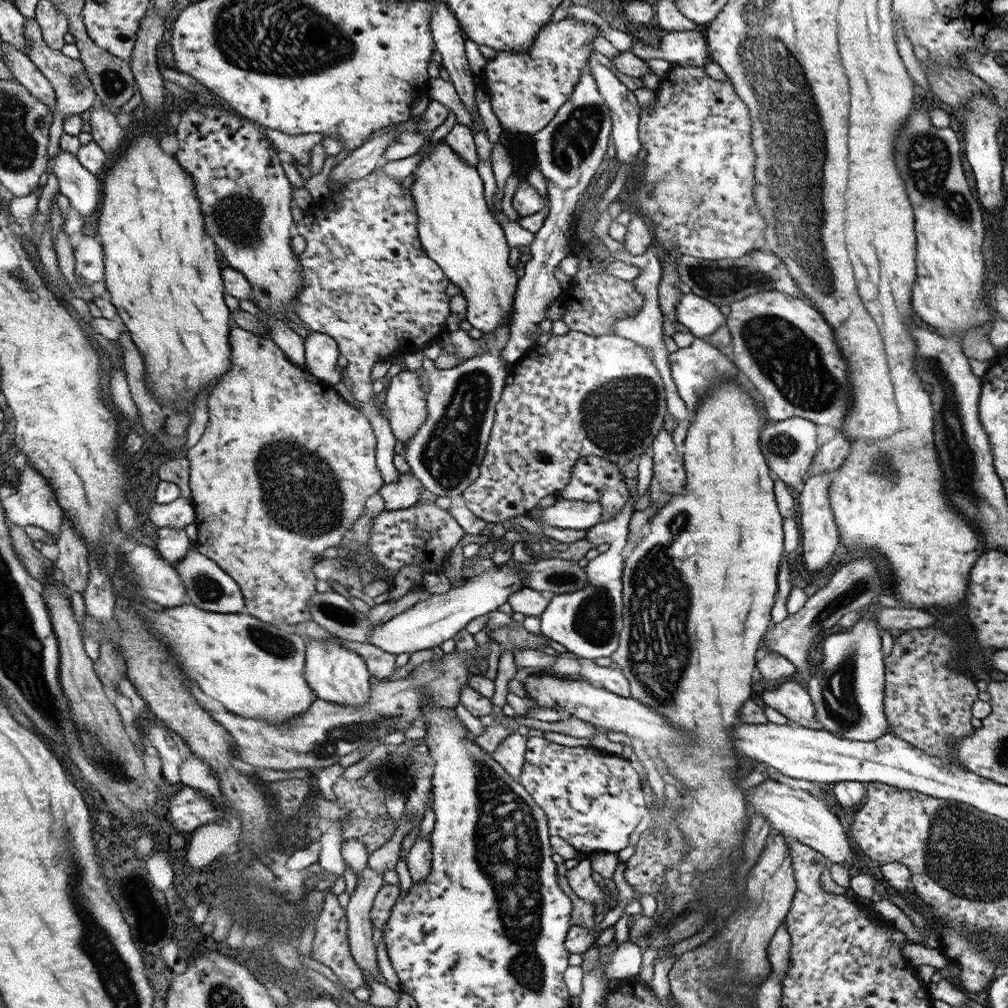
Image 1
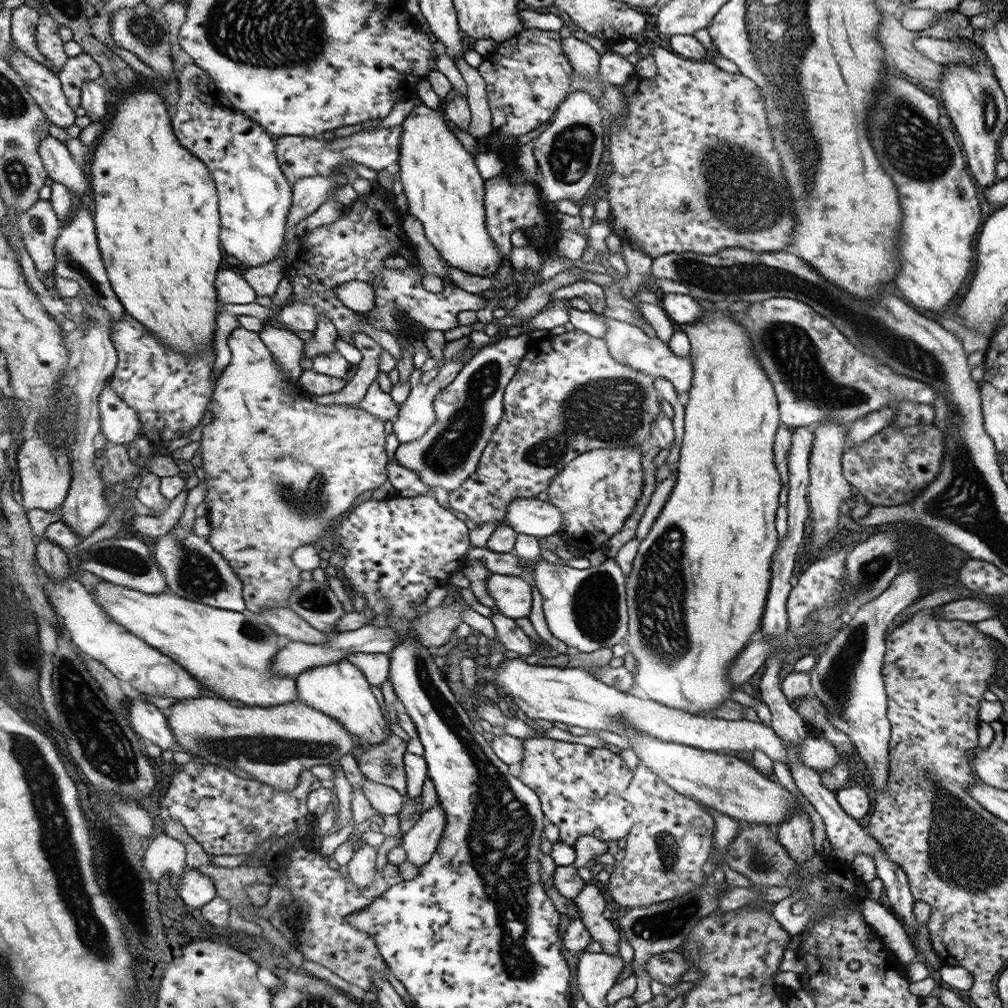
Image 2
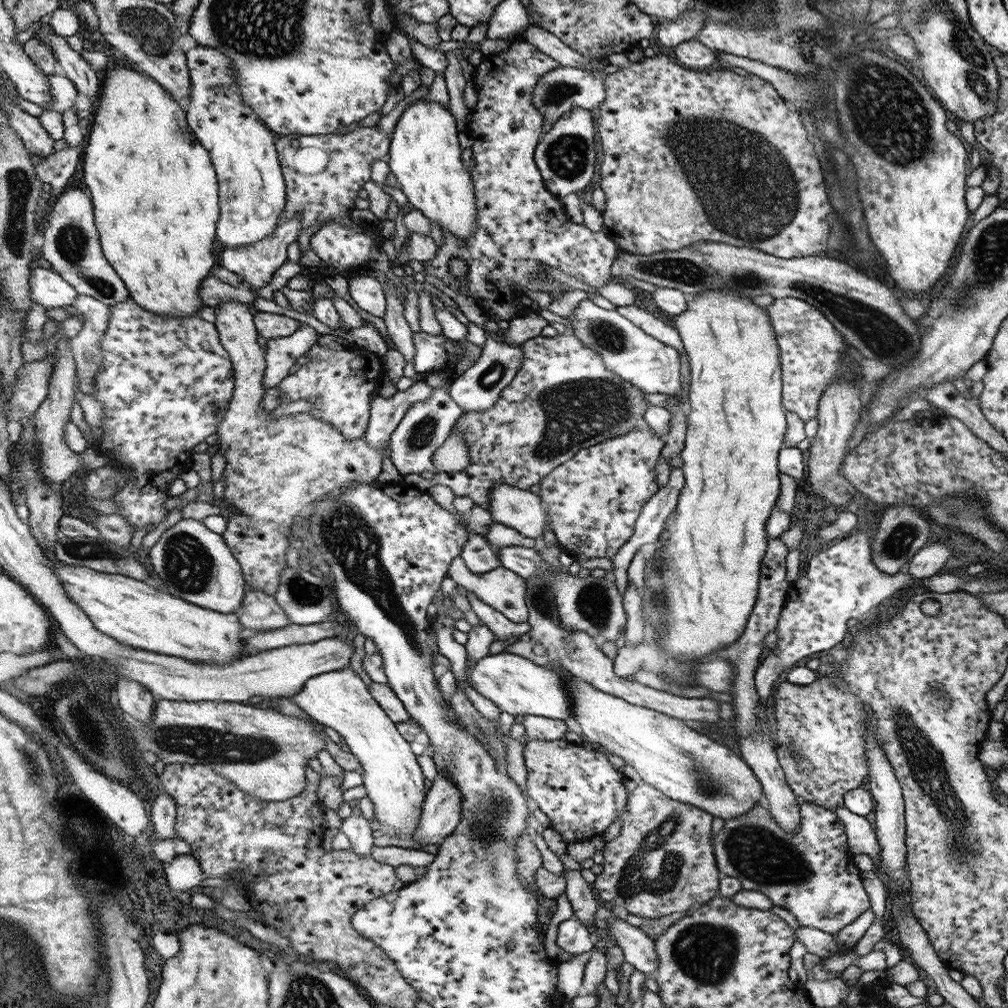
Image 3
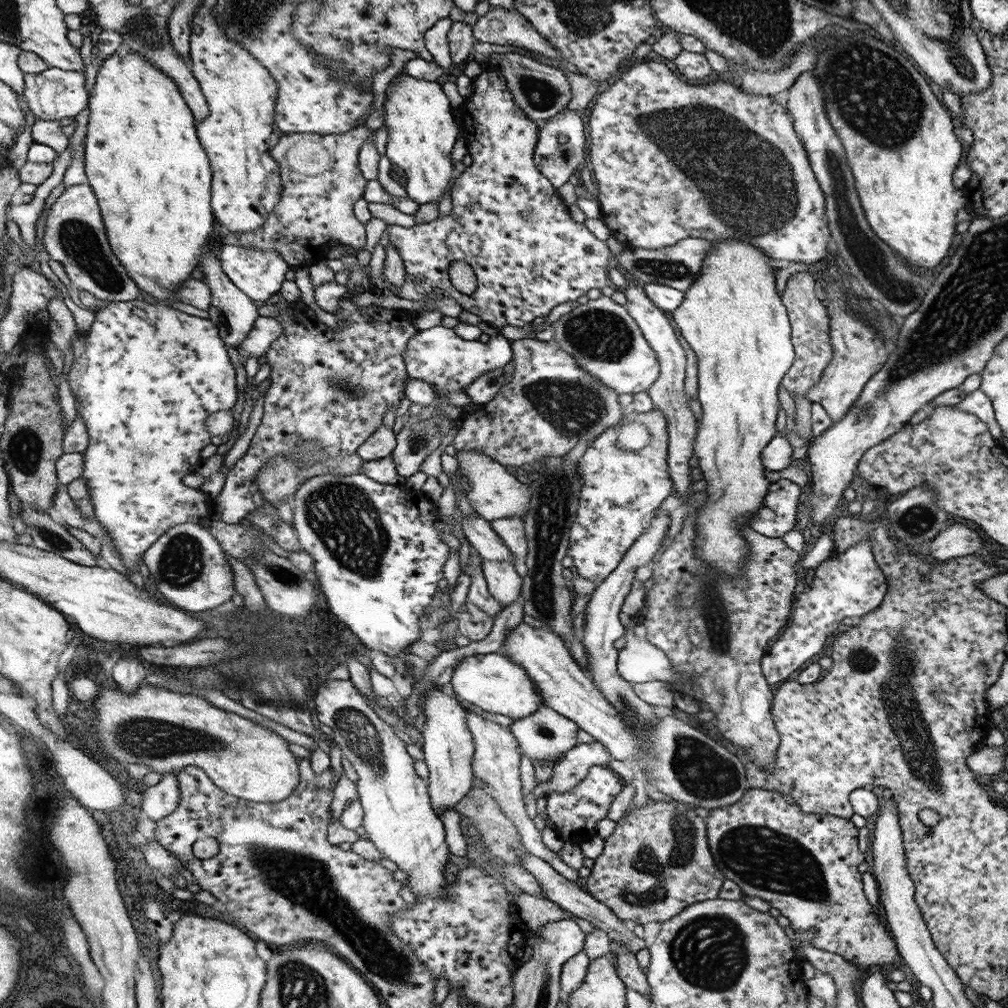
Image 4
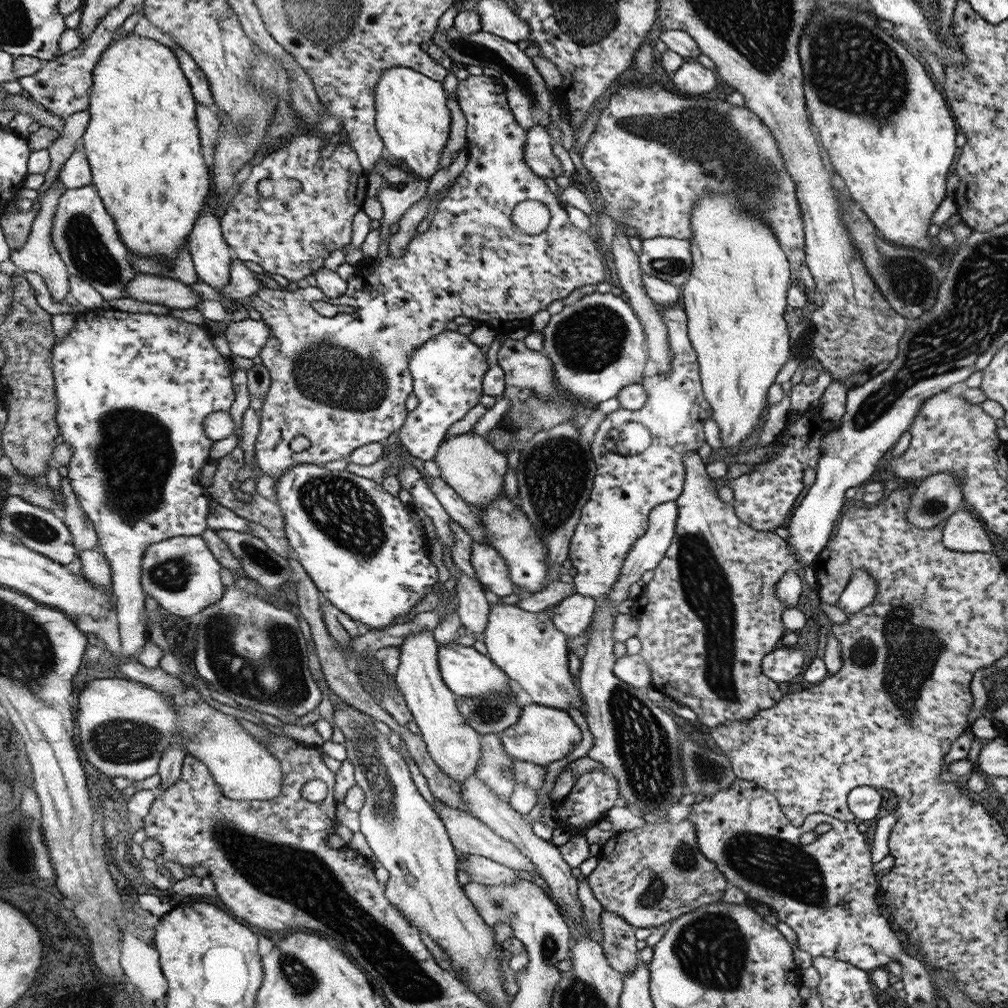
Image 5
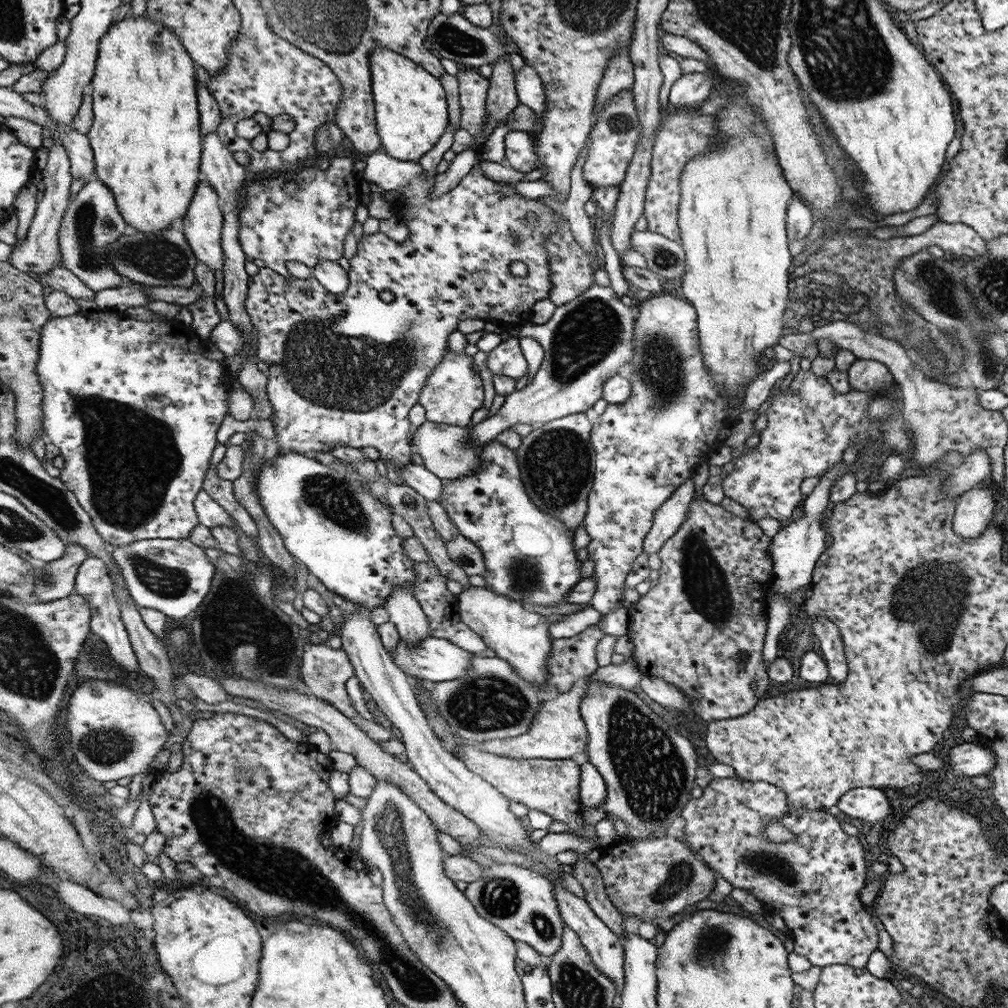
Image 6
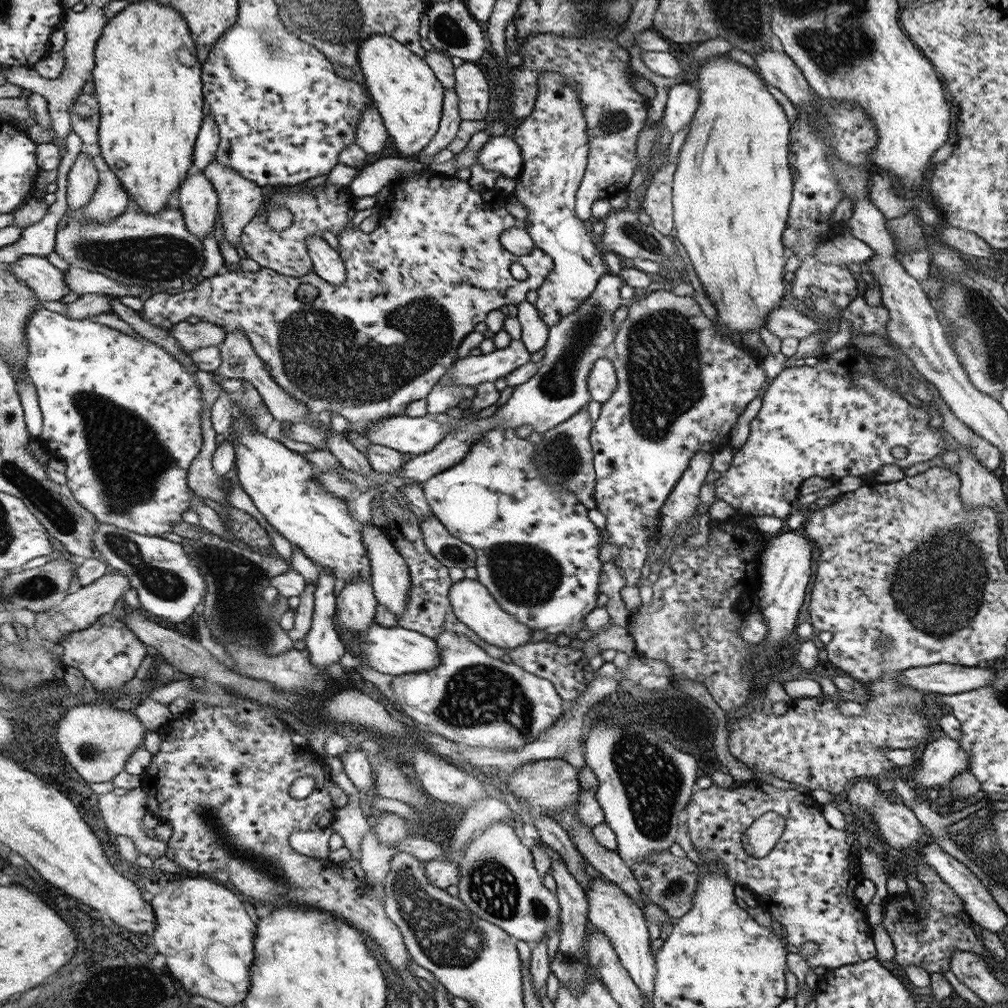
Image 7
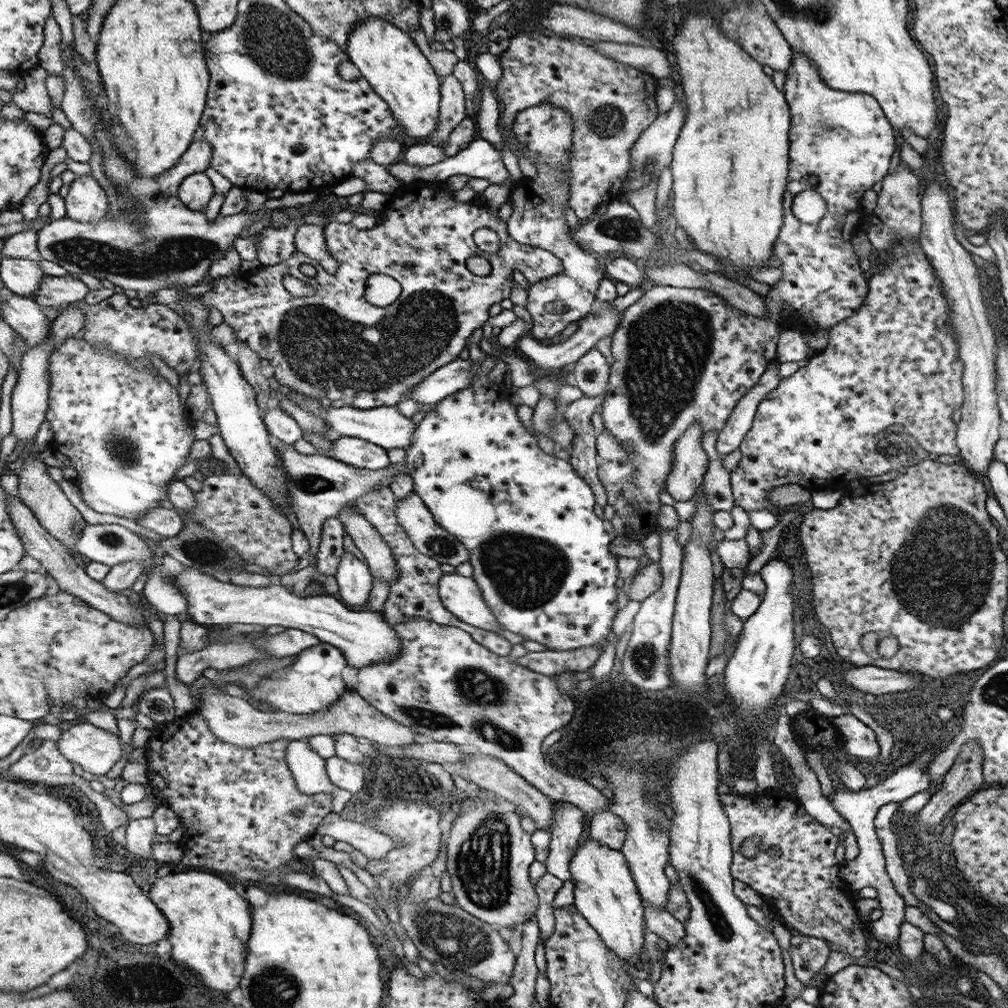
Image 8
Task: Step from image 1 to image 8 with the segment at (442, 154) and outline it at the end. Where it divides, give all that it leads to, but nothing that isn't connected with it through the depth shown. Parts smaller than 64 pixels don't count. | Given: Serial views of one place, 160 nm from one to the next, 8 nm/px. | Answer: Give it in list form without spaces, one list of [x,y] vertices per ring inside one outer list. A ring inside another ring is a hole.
[[[366,18],[350,32],[346,51],[361,76],[388,102],[393,115],[408,136],[418,140],[436,130],[441,105],[440,80],[406,31],[384,18]]]

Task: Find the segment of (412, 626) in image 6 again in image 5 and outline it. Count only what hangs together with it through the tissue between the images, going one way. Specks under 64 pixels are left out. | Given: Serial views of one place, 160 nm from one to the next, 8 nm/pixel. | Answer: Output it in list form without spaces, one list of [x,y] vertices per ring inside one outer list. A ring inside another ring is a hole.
[[[418,631],[403,640],[395,682],[414,716],[413,727],[426,742],[427,752],[440,772],[444,772],[454,782],[461,783],[470,778],[482,757],[481,735],[460,715],[458,697],[443,681],[438,646],[432,631]]]

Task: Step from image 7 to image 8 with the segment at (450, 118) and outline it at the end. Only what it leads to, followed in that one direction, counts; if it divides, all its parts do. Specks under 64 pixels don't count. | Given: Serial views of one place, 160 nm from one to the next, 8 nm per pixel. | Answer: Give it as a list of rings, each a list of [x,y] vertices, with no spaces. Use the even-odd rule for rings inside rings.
[[[449,74],[444,77],[443,102],[439,106],[439,128],[436,128],[430,143],[436,146],[444,144],[454,128],[467,116],[463,86],[453,74]]]

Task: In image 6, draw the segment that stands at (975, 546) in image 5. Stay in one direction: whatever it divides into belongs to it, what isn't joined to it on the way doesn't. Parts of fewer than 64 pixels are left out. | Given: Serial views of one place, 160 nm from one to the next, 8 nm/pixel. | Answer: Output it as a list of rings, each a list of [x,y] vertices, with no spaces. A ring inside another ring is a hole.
[[[987,482],[963,492],[955,504],[953,529],[963,539],[975,539],[983,533],[1003,496]]]

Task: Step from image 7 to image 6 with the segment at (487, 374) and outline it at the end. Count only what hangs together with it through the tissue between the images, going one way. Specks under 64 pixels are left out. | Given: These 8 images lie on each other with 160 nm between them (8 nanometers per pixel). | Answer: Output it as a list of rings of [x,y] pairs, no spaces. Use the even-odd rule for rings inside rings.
[[[512,336],[491,350],[486,358],[486,366],[492,374],[502,374],[508,378],[515,378],[516,382],[522,378],[528,372],[528,364],[523,356],[519,337]]]

